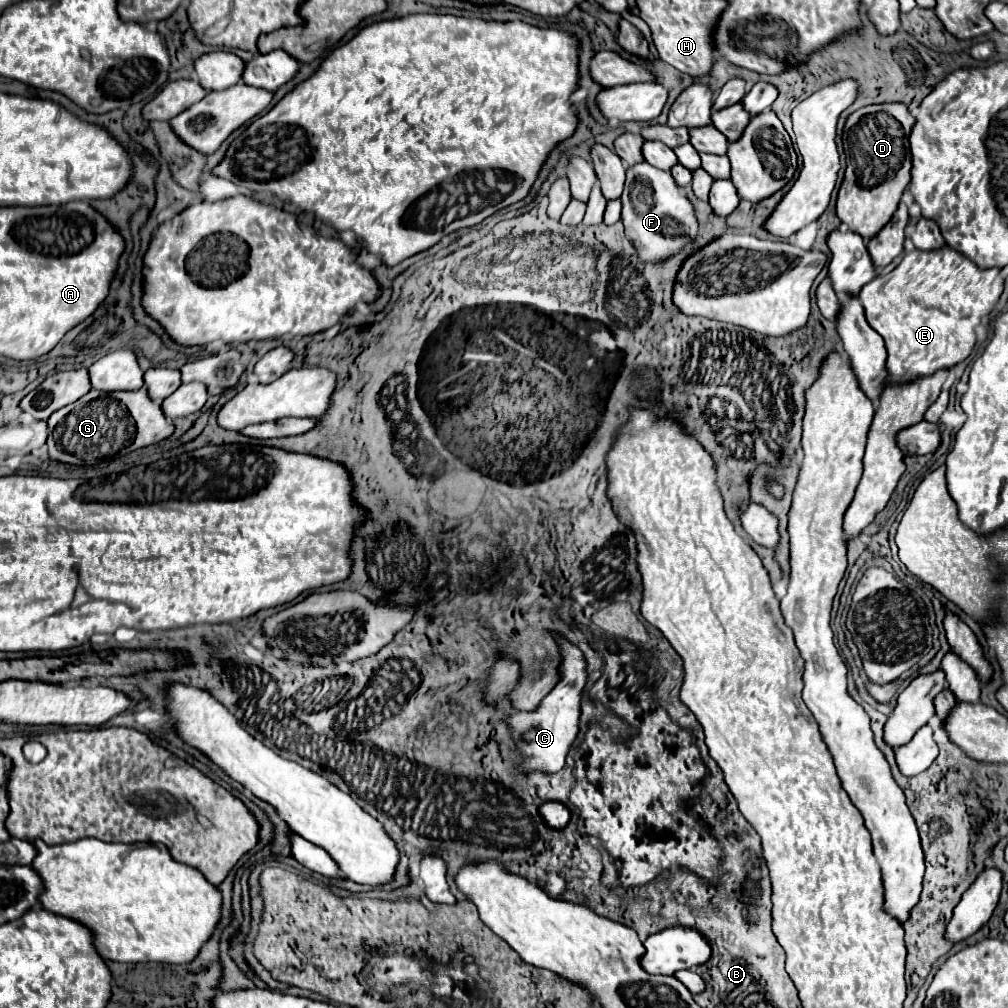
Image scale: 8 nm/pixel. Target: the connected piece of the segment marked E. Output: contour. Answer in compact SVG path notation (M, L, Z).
M943 246L939 250L913 250L907 252L901 264L885 276L875 276L861 292L861 304L865 308L865 316L869 326L881 334L885 340L885 348L889 352L889 382L911 382L919 376L929 376L939 368L953 368L961 360L965 360L975 346L975 328L981 324L985 316L995 308L999 294L1003 292L1003 268L987 268L981 270L967 256L957 252L951 246Z

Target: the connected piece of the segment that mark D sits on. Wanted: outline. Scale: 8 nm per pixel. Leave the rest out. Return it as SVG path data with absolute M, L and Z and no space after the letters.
M873 104L853 112L843 130L847 160L845 180L837 196L837 216L851 232L857 232L865 242L877 236L897 212L903 192L911 184L911 148L909 134L913 128L913 116L905 104Z

